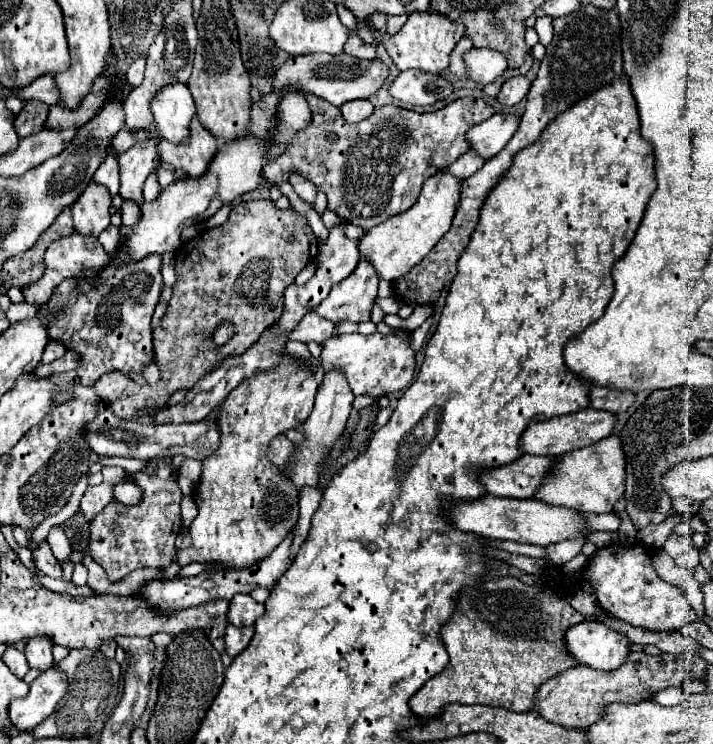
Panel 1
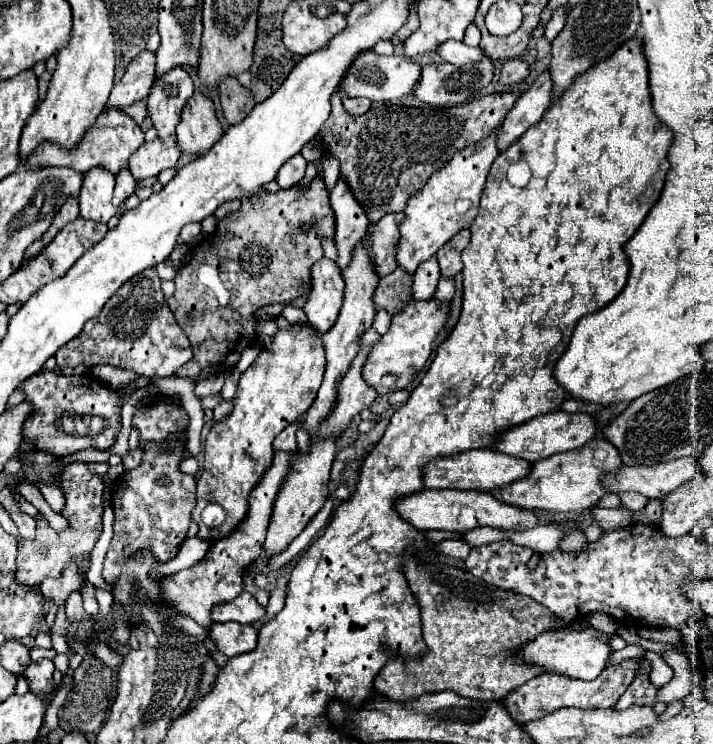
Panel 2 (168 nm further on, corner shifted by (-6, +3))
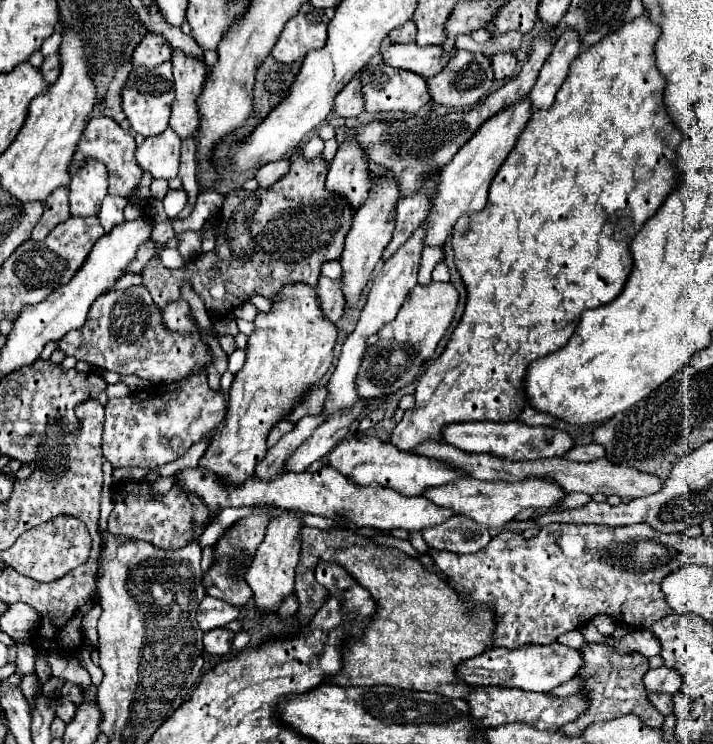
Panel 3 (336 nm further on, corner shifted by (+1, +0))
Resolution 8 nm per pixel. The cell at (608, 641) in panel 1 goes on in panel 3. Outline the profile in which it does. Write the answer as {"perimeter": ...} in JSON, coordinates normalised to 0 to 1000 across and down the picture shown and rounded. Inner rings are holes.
{"perimeter":[[[774,864],[774,867],[735,867],[729,872],[690,870],[670,883],[648,888],[640,897],[640,903],[656,923],[698,921],[698,923],[724,923],[749,931],[769,931],[771,926],[799,915],[813,897],[816,897],[816,883],[811,880],[808,872],[791,870],[785,864]]]}

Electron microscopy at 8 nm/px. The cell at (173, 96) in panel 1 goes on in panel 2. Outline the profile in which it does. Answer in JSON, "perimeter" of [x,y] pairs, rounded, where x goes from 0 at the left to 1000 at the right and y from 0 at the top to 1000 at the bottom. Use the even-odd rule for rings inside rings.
{"perimeter":[[[243,91],[217,108],[206,132],[206,148],[223,185],[245,180],[248,161],[254,161],[254,145],[259,142],[259,134],[271,129],[271,124],[271,108],[257,91]]]}

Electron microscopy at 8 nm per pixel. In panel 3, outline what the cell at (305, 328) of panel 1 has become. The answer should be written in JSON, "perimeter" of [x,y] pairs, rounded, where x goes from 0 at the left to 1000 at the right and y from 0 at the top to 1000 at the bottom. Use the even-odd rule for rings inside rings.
{"perimeter":[[[449,372],[446,378],[446,402],[454,418],[454,426],[471,434],[482,423],[485,399],[480,397],[480,375]]]}

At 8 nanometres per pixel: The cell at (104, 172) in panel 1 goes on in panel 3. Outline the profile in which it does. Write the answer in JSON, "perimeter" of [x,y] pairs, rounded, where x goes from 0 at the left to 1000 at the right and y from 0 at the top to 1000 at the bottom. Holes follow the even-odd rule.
{"perimeter":[[[149,262],[143,270],[143,281],[137,286],[140,300],[149,313],[154,313],[163,302],[174,300],[174,278],[180,276],[180,270],[174,265],[157,265]]]}

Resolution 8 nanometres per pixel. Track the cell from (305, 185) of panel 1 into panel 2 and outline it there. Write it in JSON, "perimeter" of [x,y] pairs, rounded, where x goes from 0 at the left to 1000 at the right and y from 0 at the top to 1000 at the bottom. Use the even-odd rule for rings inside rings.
{"perimeter":[[[422,207],[405,212],[394,223],[394,231],[388,234],[388,247],[394,253],[411,253],[411,250],[417,250],[422,245],[422,239],[428,237],[428,226],[431,226],[431,215]]]}

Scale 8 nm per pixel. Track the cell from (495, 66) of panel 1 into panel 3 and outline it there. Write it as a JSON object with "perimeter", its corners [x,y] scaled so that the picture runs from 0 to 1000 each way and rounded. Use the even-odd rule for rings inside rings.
{"perimeter":[[[547,58],[533,74],[539,87],[578,95],[583,101],[592,101],[595,106],[614,101],[626,87],[626,79],[620,77],[620,63],[614,60],[589,63],[583,58],[572,58],[572,60]]]}

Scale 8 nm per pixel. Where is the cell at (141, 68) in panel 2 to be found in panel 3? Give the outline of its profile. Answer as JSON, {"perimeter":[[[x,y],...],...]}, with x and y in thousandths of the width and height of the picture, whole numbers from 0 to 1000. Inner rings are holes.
{"perimeter":[[[205,44],[185,74],[185,87],[188,90],[219,90],[224,85],[238,82],[238,71],[241,71],[241,63],[227,47]]]}

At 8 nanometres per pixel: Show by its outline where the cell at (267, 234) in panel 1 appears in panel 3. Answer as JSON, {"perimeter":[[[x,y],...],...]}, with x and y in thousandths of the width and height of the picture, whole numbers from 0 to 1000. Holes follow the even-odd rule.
{"perimeter":[[[415,203],[404,216],[407,230],[390,241],[384,251],[359,257],[331,254],[317,259],[300,337],[275,343],[252,362],[233,362],[222,345],[208,351],[199,364],[199,383],[210,391],[224,415],[238,405],[252,402],[252,383],[264,378],[289,405],[295,421],[317,421],[345,407],[356,394],[384,402],[401,380],[424,378],[443,383],[452,353],[477,348],[485,310],[491,310],[496,294],[496,278],[491,278],[477,262],[468,262],[468,257],[457,257],[454,243],[460,222],[452,208],[432,216]],[[306,367],[317,380],[317,399],[314,405],[300,407],[295,399],[295,383]]]}

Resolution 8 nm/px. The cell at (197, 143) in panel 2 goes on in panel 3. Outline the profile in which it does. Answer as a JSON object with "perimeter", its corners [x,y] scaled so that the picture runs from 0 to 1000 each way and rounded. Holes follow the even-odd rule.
{"perimeter":[[[252,66],[241,69],[241,98],[244,98],[244,138],[238,171],[252,181],[252,187],[269,184],[278,173],[278,149],[275,130],[283,122],[289,106],[289,85],[255,71]]]}

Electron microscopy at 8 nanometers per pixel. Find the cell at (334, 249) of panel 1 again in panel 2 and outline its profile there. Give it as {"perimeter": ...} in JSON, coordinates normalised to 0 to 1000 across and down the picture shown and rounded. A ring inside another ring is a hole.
{"perimeter":[[[473,242],[464,258],[464,280],[470,285],[470,331],[475,336],[473,358],[481,363],[489,358],[498,331],[504,331],[512,317],[518,296],[481,242]]]}

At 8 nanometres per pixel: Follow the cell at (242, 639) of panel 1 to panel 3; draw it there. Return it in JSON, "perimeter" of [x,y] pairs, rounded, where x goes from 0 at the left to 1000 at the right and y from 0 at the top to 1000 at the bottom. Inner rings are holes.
{"perimeter":[[[297,845],[292,851],[286,851],[286,875],[292,875],[295,880],[320,880],[323,878],[323,867],[325,867],[328,851],[320,845]]]}

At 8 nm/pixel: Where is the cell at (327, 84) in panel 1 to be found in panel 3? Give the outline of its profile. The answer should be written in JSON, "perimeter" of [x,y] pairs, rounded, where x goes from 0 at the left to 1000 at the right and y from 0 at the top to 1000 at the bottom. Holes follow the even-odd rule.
{"perimeter":[[[530,87],[508,98],[513,149],[567,149],[583,152],[603,138],[597,106],[575,95]]]}

